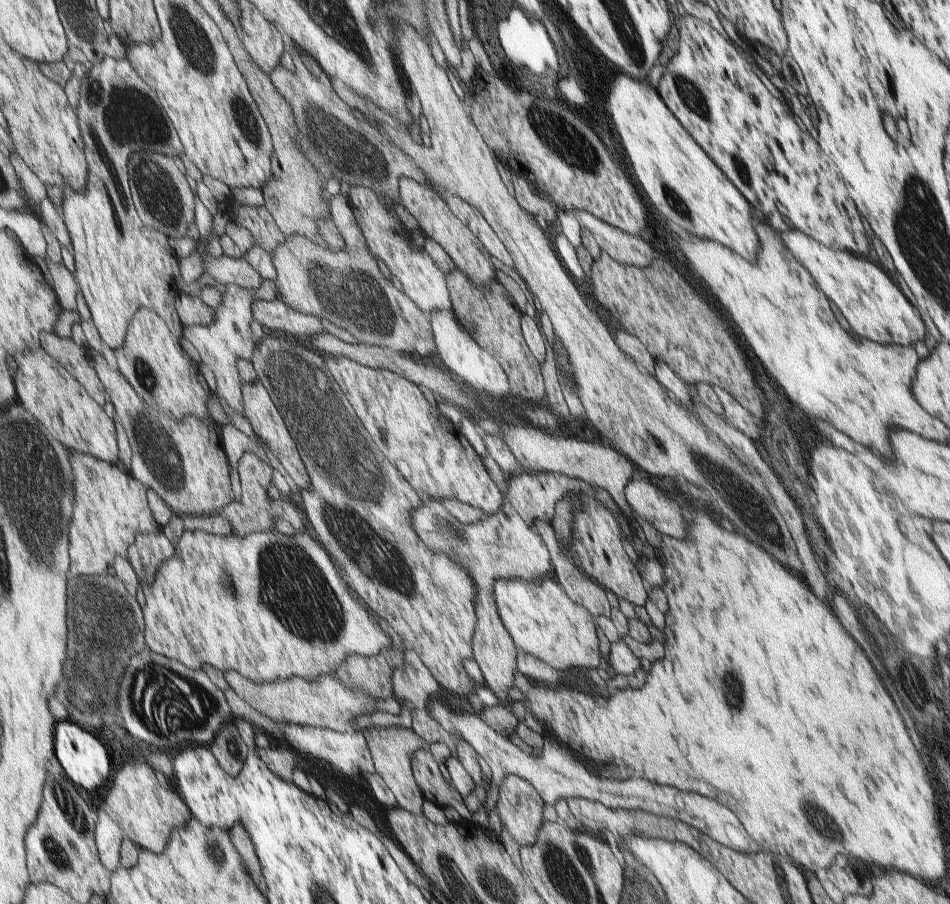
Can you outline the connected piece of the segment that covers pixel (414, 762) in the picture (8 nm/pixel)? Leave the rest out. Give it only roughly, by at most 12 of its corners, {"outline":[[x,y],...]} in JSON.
{"outline":[[427,749],[411,770],[424,800],[471,820],[463,796],[441,774]]}

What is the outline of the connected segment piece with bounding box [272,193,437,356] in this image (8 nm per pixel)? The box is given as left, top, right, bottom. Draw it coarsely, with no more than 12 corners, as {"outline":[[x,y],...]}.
{"outline":[[350,198],[347,241],[295,235],[272,254],[277,299],[358,343],[426,356],[430,320],[367,250]]}

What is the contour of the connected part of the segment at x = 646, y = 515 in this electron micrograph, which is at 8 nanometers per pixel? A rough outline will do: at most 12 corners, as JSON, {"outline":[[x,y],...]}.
{"outline":[[635,475],[625,488],[636,514],[664,537],[686,538],[682,512]]}

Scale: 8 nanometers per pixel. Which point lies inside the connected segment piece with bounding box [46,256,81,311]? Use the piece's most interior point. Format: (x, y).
(66, 284)

